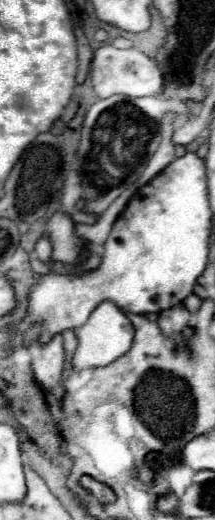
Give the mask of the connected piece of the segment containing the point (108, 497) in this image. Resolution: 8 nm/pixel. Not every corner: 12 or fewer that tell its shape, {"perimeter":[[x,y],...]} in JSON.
{"perimeter":[[91,474],[79,478],[85,488],[101,504],[117,500],[109,484],[95,480]]}

